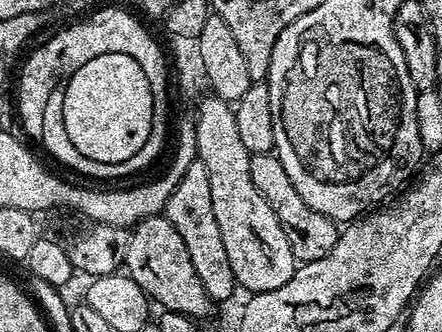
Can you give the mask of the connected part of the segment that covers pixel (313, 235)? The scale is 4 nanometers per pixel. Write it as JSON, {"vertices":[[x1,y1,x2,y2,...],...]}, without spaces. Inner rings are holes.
{"vertices":[[254,153,249,158,251,163,251,183,255,183,255,188,259,190,259,195,271,203,271,211,275,211,275,216,283,227,287,239,291,243,293,257,299,263,323,259,331,247,335,247,339,236,338,222,332,221,327,215,319,215,319,211,311,211,307,203,303,203,303,198,299,196,299,191,295,191,295,183,287,176,287,171,283,171,283,163,273,153]]}

